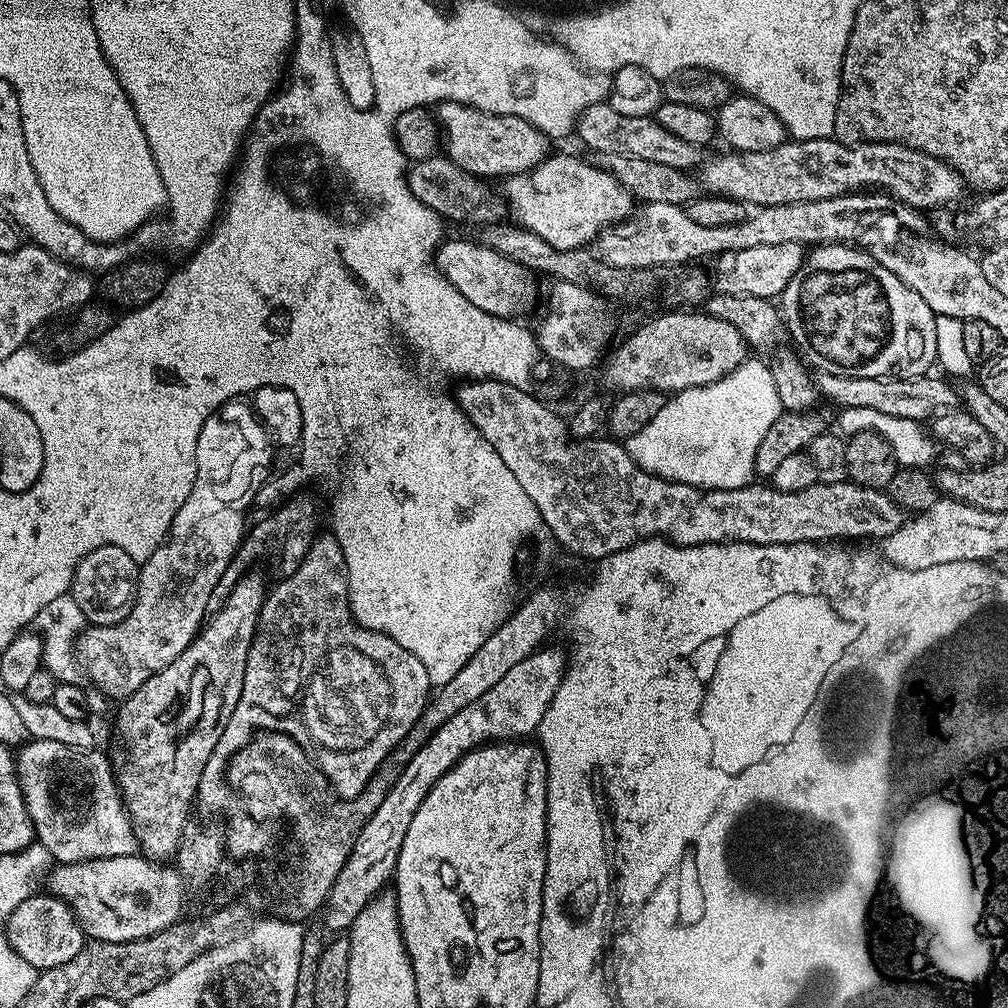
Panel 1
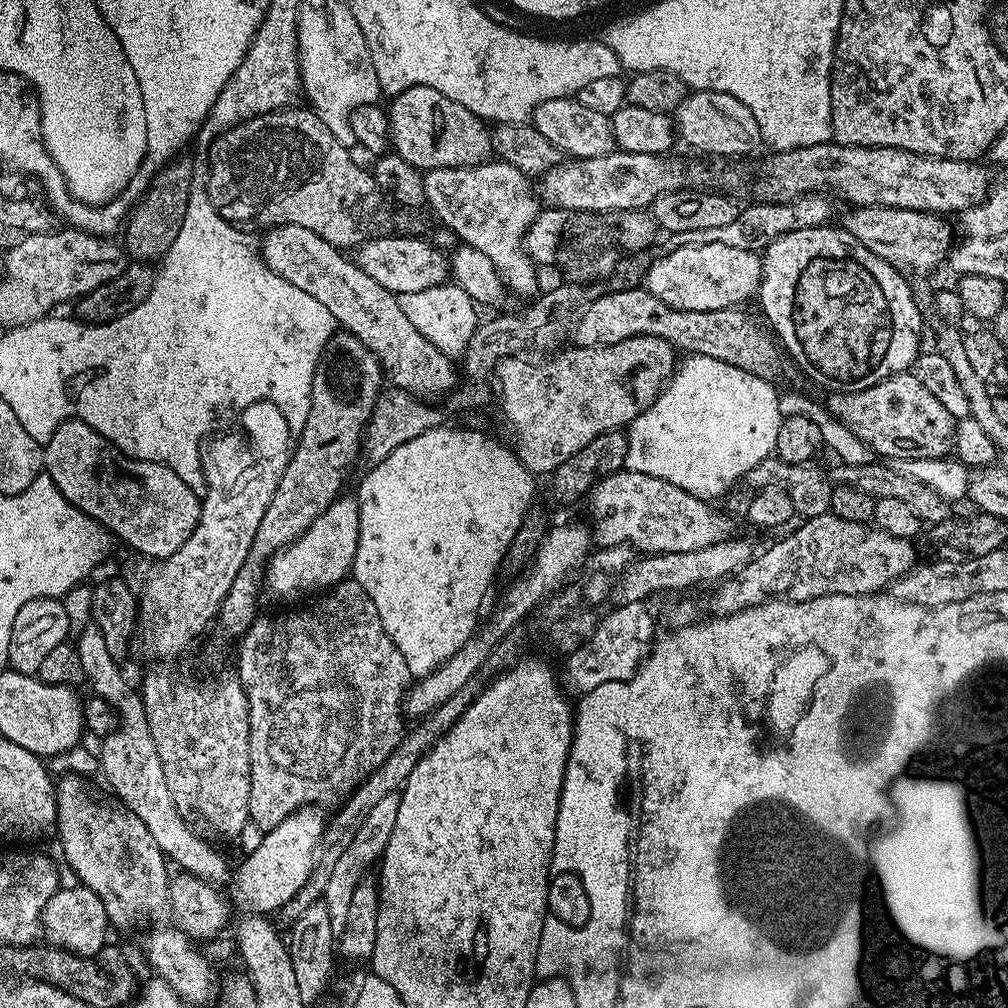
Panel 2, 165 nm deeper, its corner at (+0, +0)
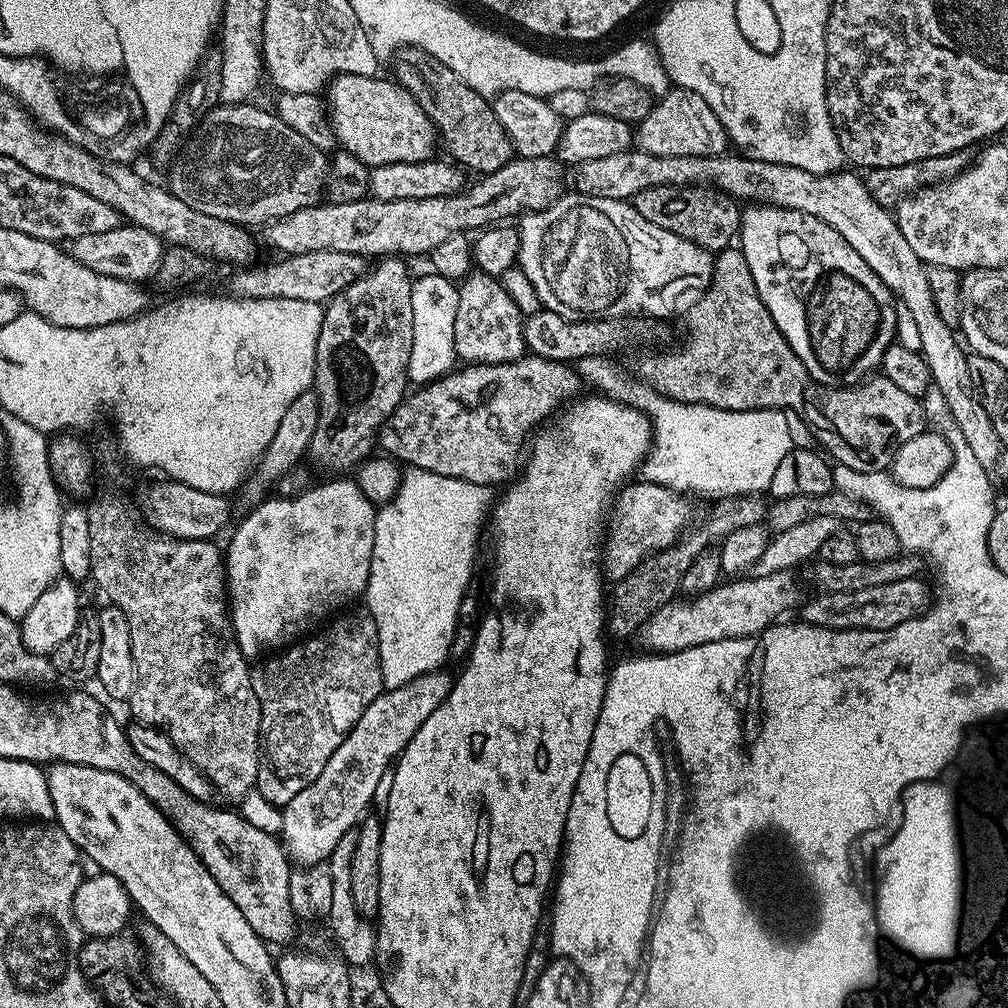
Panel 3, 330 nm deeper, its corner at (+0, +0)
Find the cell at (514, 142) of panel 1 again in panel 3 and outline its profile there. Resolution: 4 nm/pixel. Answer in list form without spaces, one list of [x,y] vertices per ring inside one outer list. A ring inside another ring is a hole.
[[[346,74],[331,81],[326,100],[339,147],[372,168],[433,159],[435,152],[432,151],[438,148],[438,133],[431,118],[403,85],[392,78],[380,79],[379,75]]]

